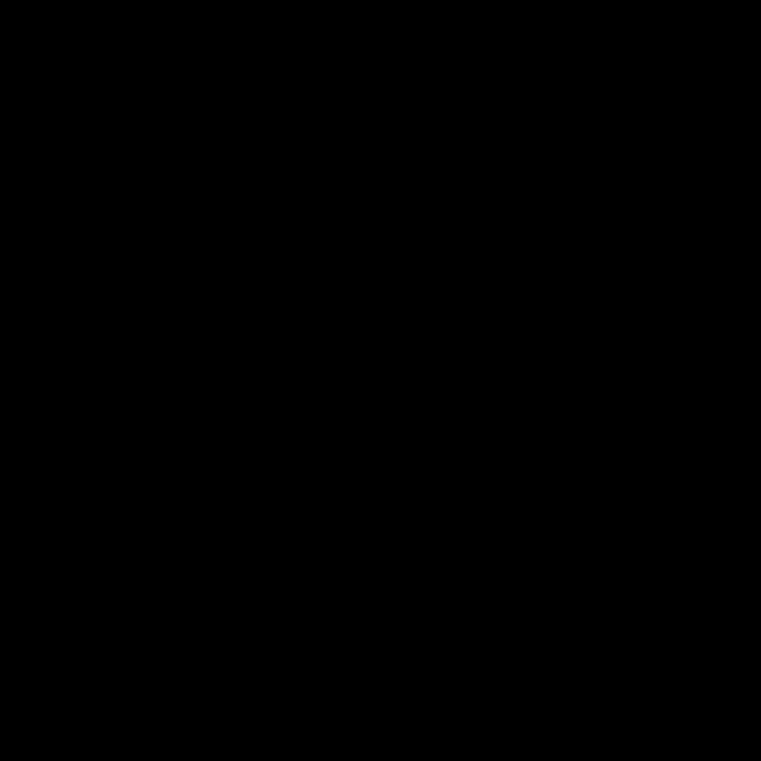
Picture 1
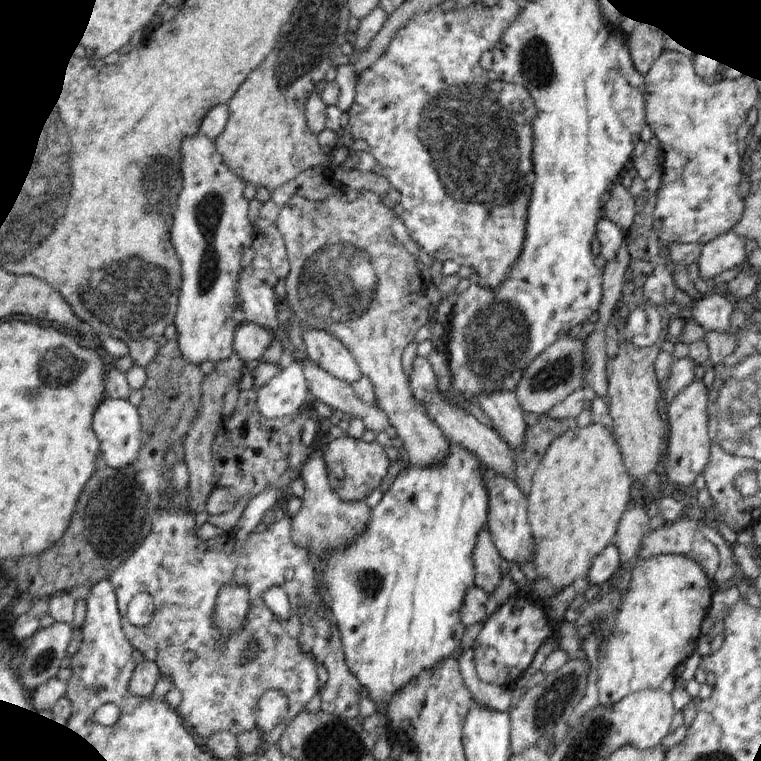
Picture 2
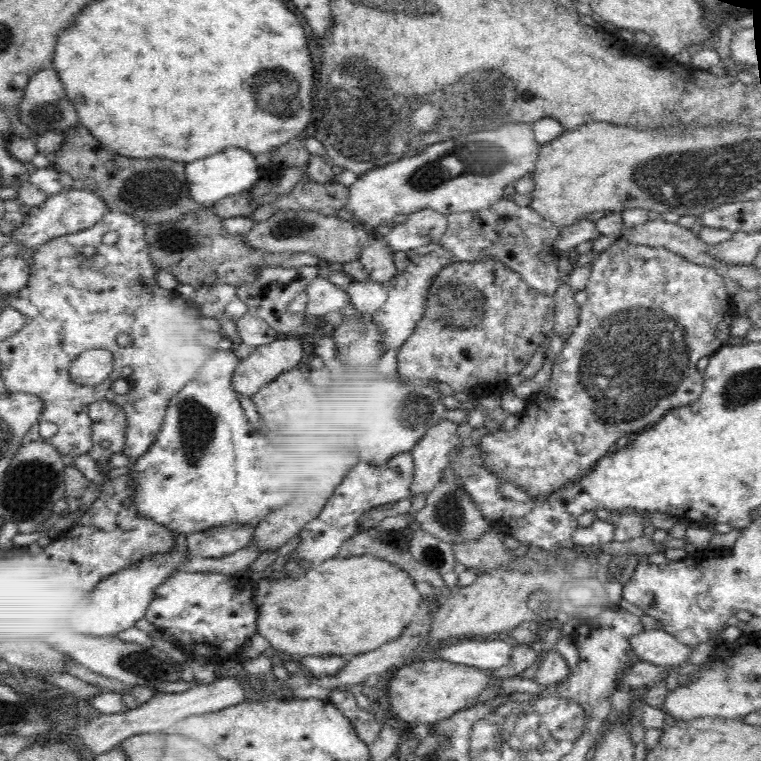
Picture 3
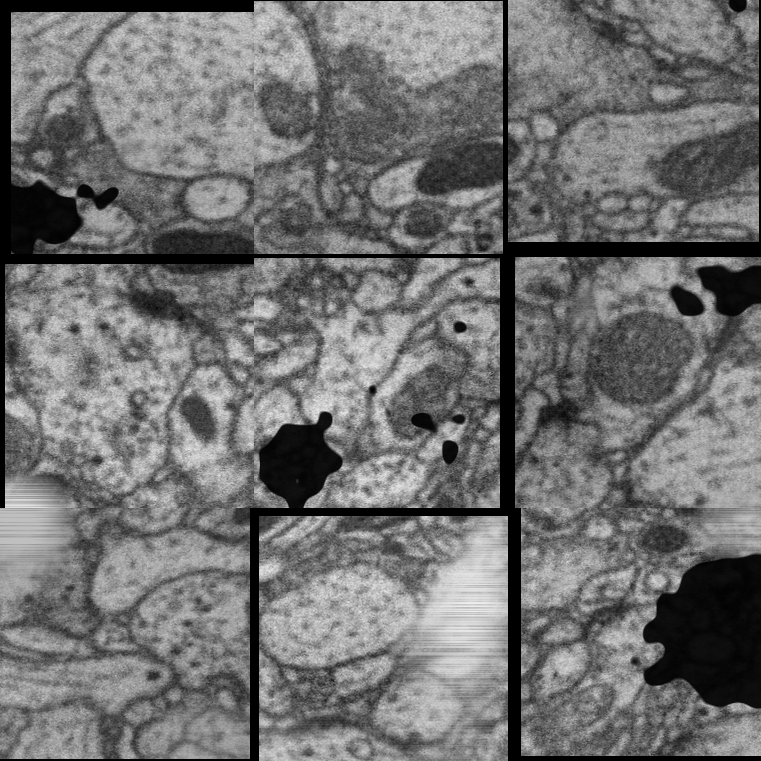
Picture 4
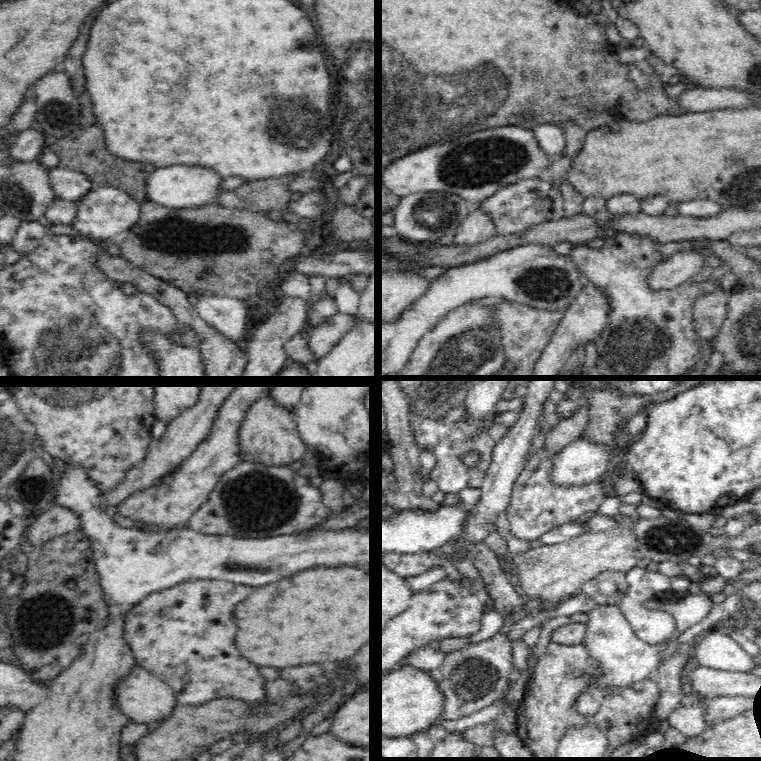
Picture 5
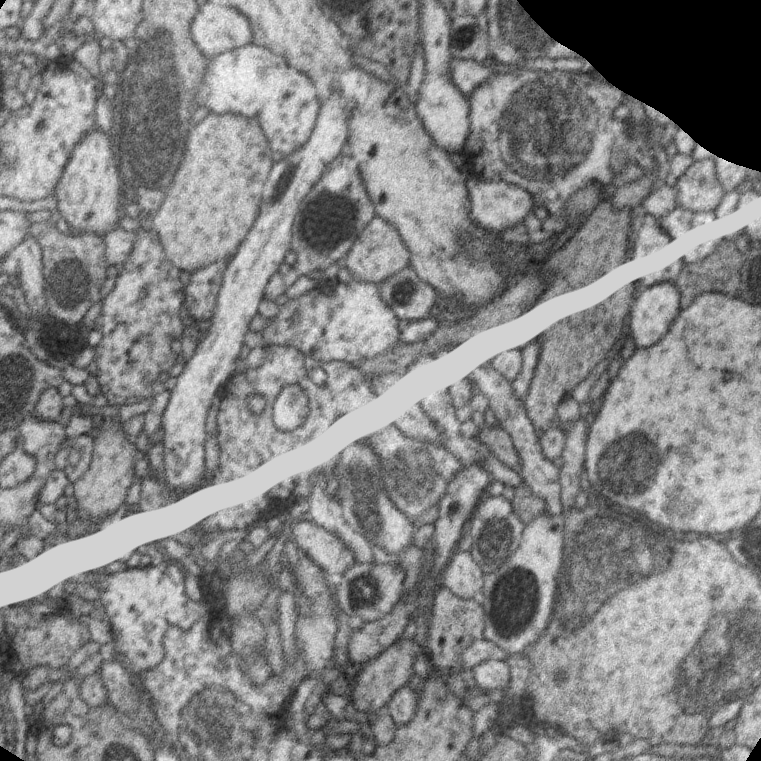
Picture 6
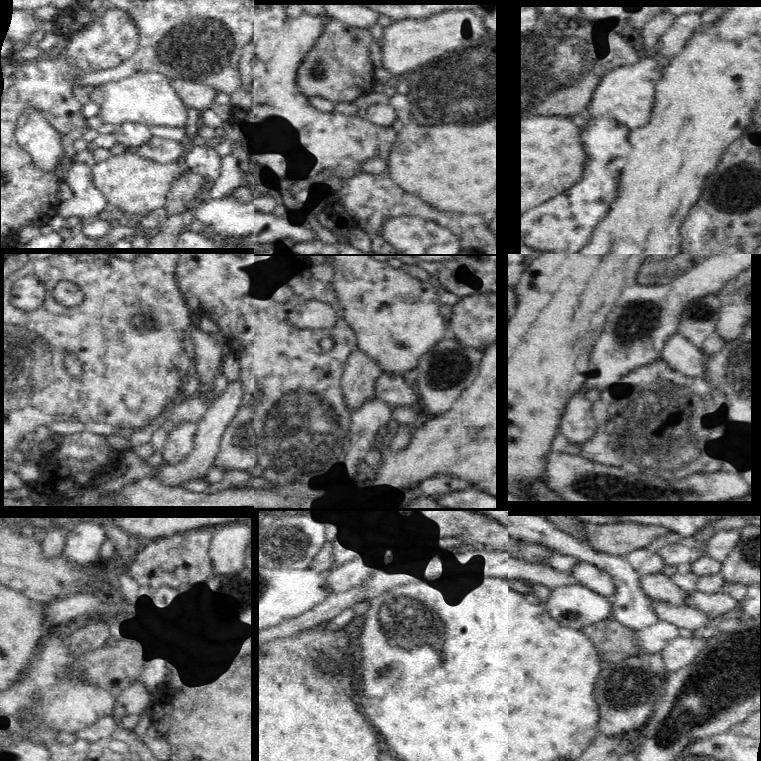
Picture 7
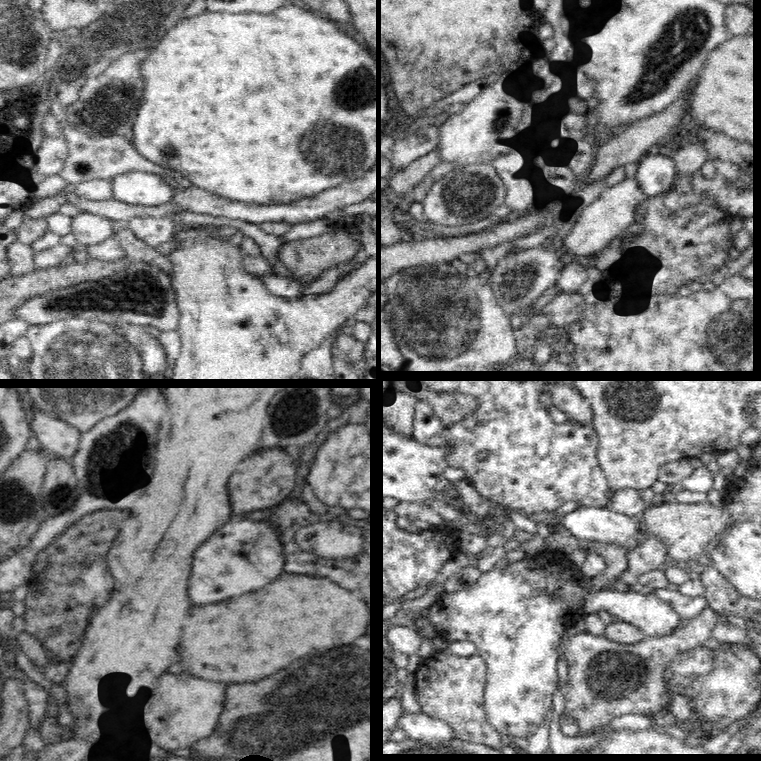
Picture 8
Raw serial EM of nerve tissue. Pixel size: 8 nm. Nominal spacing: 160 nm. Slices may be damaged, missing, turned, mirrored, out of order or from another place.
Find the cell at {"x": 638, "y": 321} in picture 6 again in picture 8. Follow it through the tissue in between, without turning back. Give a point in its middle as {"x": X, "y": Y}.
{"x": 135, "y": 189}

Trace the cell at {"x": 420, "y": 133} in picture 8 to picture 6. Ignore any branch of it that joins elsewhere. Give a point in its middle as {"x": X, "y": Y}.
{"x": 541, "y": 476}

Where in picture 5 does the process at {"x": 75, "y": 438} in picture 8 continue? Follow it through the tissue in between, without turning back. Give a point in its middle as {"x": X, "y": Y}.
{"x": 132, "y": 563}

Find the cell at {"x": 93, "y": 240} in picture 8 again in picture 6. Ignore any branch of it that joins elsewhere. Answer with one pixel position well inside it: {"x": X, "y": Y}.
{"x": 698, "y": 191}

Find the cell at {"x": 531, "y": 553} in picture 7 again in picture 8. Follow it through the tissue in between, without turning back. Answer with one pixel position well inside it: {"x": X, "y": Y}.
{"x": 308, "y": 259}

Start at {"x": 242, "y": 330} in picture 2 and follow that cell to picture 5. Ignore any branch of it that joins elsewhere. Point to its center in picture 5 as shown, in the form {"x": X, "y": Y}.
{"x": 394, "y": 291}

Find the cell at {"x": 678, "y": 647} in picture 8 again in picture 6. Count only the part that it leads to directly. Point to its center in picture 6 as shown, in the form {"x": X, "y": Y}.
{"x": 3, "y": 393}

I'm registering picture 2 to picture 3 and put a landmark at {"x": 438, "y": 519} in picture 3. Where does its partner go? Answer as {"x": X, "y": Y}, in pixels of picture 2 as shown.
{"x": 530, "y": 384}

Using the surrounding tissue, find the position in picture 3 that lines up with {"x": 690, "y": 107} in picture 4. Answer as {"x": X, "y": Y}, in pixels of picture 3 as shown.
{"x": 693, "y": 119}

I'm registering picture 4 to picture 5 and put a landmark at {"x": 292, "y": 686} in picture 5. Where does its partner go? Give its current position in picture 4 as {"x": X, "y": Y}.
{"x": 309, "y": 689}

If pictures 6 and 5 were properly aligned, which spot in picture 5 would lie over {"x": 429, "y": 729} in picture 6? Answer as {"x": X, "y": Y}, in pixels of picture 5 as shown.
{"x": 641, "y": 163}

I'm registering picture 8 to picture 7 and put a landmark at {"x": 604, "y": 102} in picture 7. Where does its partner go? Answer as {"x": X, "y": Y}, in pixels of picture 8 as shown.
{"x": 197, "y": 697}

